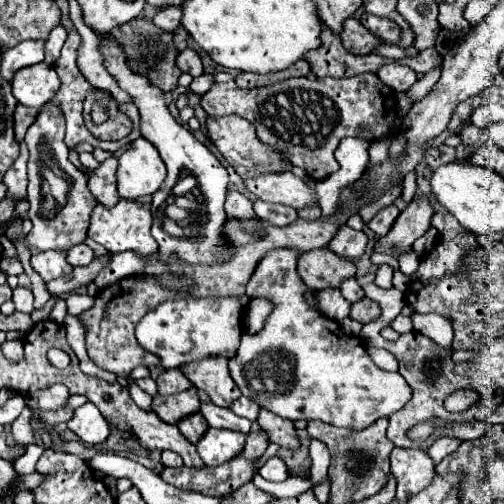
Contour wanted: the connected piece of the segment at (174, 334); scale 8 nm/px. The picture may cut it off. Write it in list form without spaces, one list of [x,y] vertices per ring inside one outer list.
[[[242,295],[238,299],[226,297],[178,297],[160,303],[154,311],[146,313],[136,331],[138,343],[158,355],[162,359],[165,370],[208,357],[208,355],[224,355],[234,357],[240,335],[242,335],[242,315],[248,305],[248,297]]]

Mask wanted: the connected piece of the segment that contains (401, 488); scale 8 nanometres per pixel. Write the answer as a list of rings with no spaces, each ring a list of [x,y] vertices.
[[[394,447],[390,453],[390,469],[396,475],[398,489],[396,499],[406,501],[412,495],[420,493],[424,487],[428,487],[436,475],[434,463],[428,457],[428,453],[420,449],[402,449]]]

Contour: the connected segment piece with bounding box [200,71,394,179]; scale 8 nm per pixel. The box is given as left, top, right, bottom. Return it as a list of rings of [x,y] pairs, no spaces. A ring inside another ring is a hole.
[[[222,71],[222,73],[216,73],[216,81],[210,87],[210,91],[202,95],[200,107],[210,117],[240,115],[252,121],[256,125],[256,133],[262,143],[284,153],[292,161],[292,165],[302,167],[314,179],[326,179],[328,175],[340,169],[340,165],[334,159],[334,151],[344,137],[356,135],[356,133],[374,133],[374,139],[380,139],[392,133],[392,123],[394,123],[394,93],[372,73],[360,73],[354,77],[340,77],[340,79],[294,77],[294,79],[278,81],[274,85],[266,85],[260,89],[240,89],[234,83],[234,75],[228,71]]]

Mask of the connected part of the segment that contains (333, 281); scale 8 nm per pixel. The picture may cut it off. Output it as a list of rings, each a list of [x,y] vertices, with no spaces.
[[[328,247],[302,253],[298,259],[298,275],[314,291],[330,285],[338,287],[342,279],[354,273],[356,273],[354,263],[336,255]]]

